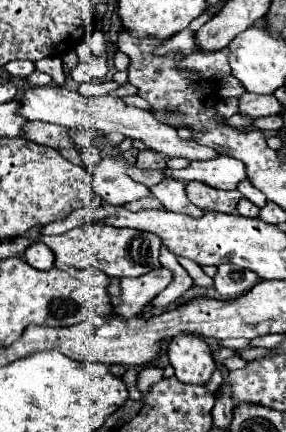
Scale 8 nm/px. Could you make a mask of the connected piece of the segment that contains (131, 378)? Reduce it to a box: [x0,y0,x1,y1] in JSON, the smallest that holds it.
[123,369,141,400]

